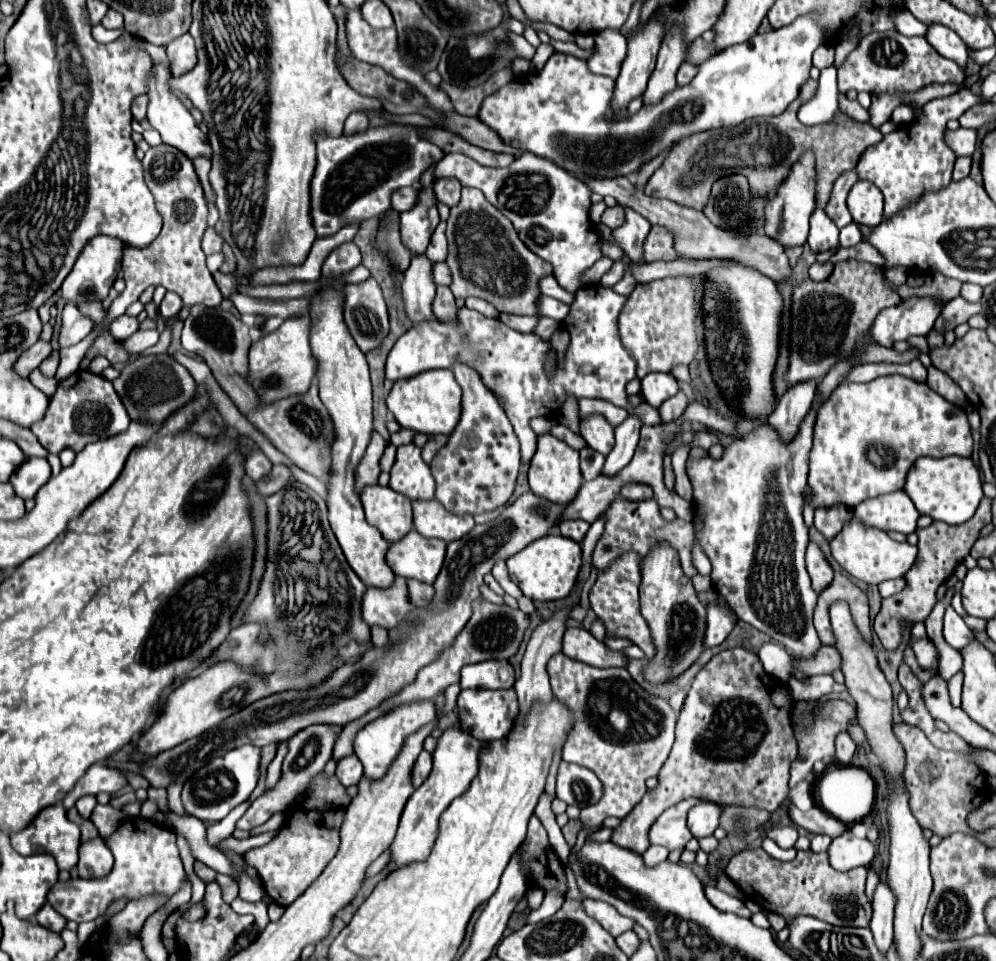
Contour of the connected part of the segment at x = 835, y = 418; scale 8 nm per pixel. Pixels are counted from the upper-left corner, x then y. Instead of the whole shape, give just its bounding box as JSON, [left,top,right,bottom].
[810,376,972,508]

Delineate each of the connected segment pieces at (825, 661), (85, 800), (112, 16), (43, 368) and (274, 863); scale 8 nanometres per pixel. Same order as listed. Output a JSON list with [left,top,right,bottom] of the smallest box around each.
[[794,646,842,676],[76,796,96,818],[102,10,124,28],[40,352,58,378],[244,772,350,906]]

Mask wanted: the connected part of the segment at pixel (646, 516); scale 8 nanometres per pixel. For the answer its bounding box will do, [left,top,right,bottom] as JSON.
[592,498,698,576]

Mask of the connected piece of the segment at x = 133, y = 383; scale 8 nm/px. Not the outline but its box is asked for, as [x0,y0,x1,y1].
[112,354,198,424]

